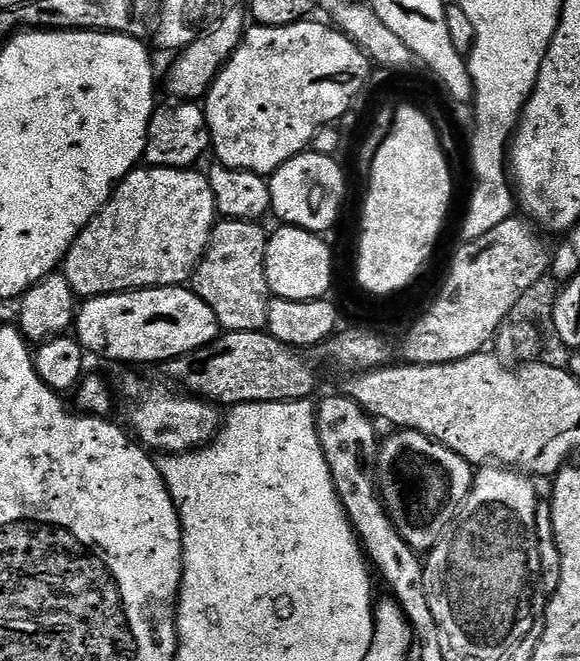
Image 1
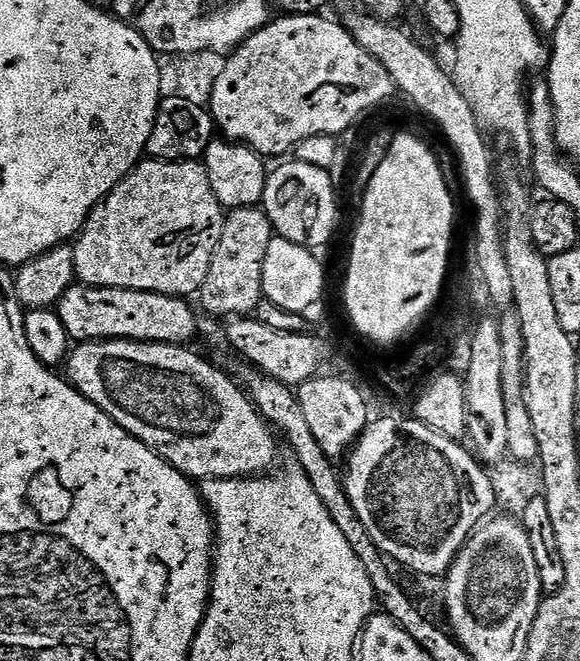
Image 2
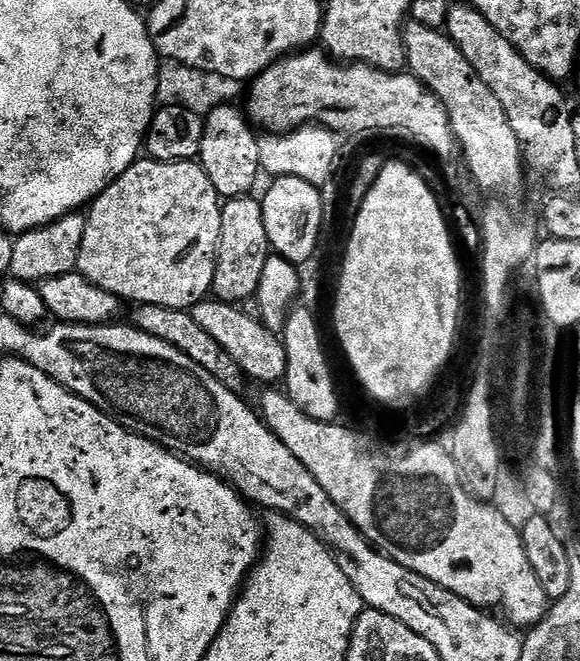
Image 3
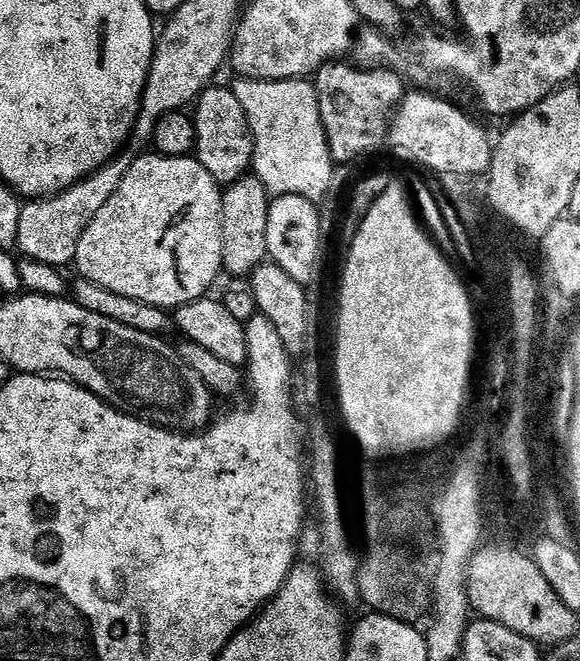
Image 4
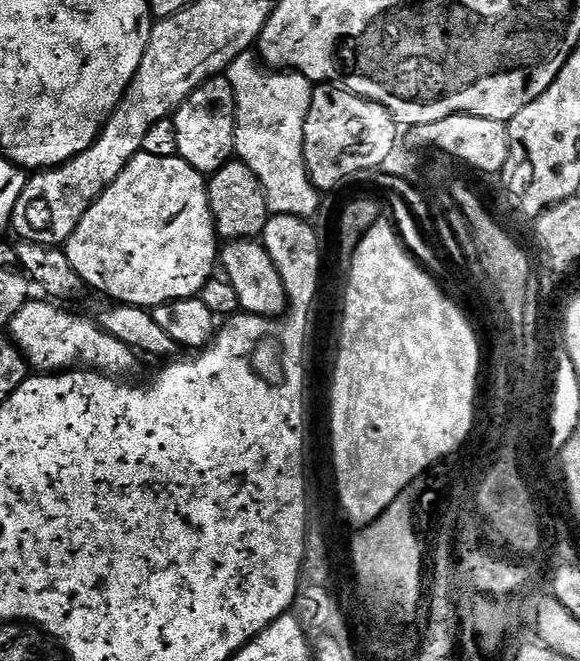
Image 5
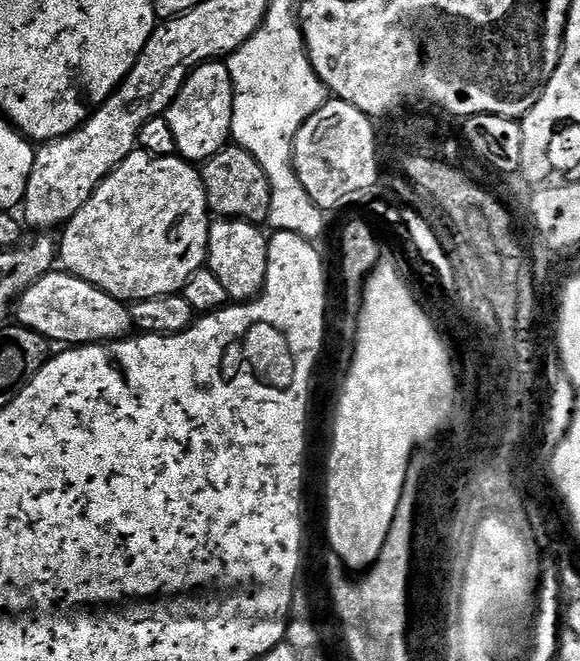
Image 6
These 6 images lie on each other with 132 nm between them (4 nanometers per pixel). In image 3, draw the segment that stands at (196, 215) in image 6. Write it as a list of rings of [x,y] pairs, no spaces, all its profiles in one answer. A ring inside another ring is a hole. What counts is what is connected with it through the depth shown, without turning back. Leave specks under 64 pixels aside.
[[[141,158],[87,209],[86,234],[82,234],[77,269],[94,286],[120,297],[121,301],[190,310],[212,291],[222,230],[221,207],[222,197],[214,190],[214,182],[206,178],[200,163]]]

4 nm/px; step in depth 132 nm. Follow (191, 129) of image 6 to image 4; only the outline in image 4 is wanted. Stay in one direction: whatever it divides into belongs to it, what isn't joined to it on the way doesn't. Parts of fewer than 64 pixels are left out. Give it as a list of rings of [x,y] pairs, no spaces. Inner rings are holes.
[[[209,86],[195,101],[194,119],[196,121],[196,146],[194,155],[216,183],[227,186],[249,175],[254,154],[252,132],[248,129],[248,119],[242,110],[242,102],[233,94],[231,87]]]

